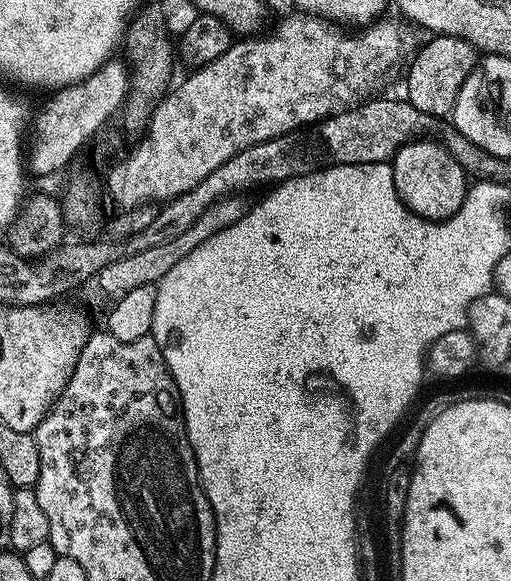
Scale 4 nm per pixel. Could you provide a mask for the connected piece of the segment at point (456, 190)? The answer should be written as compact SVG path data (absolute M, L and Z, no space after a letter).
M428 138L409 140L392 157L390 163L394 174L394 190L398 190L402 202L414 214L427 220L444 220L462 206L470 187L470 177L439 139L424 139Z

